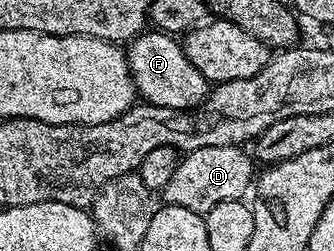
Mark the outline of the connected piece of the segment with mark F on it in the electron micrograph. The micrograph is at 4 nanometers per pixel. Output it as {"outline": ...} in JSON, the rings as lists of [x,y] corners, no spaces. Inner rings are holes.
{"outline":[[[144,30],[142,35],[130,40],[126,48],[127,64],[131,66],[131,76],[135,79],[135,89],[140,100],[158,107],[192,111],[202,105],[211,93],[212,84],[189,61],[183,52],[182,42],[176,36],[167,35],[164,31]]]}

